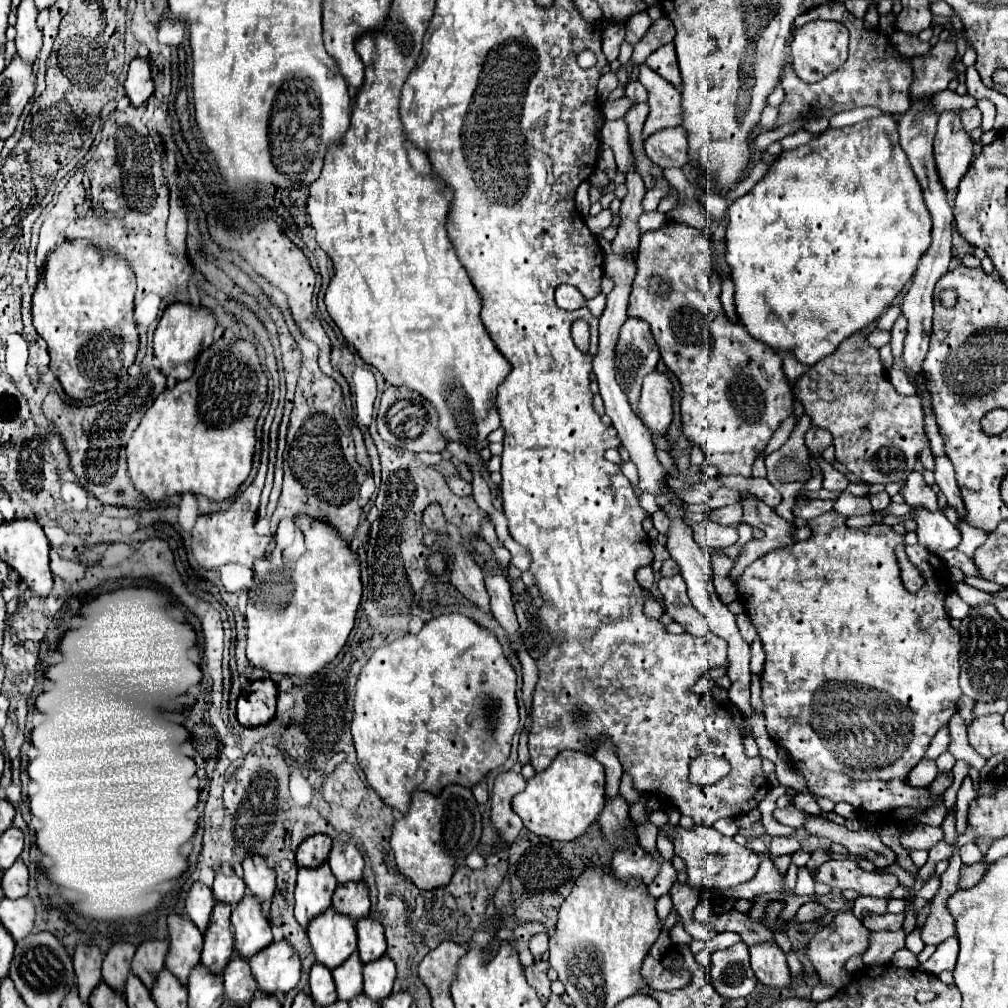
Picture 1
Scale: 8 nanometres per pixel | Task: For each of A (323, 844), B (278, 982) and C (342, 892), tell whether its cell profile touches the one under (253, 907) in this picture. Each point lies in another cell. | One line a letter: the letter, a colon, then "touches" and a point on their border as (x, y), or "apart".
A: apart
B: touches (260, 951)
C: apart

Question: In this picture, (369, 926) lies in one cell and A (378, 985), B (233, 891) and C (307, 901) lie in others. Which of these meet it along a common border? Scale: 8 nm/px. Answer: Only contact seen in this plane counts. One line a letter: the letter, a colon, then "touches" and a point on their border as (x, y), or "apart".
A: touches (375, 959)
B: apart
C: apart

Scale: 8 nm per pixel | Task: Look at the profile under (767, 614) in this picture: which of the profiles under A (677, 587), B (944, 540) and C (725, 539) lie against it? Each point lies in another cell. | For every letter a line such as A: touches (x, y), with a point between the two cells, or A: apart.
A: apart
B: touches (928, 549)
C: apart

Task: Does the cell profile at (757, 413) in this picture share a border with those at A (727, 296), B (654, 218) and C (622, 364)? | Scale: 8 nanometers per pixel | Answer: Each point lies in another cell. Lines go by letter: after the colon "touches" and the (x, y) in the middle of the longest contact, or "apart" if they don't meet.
A: touches (722, 305)
B: touches (656, 229)
C: touches (651, 332)

